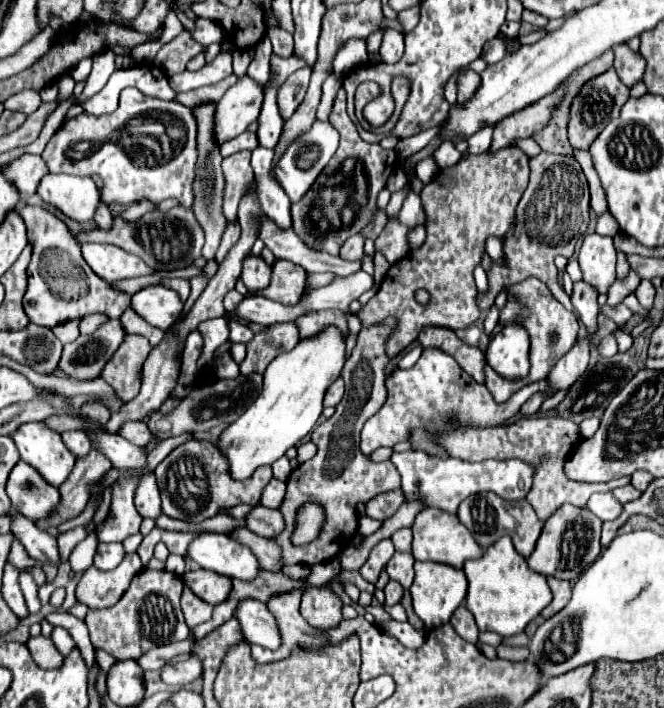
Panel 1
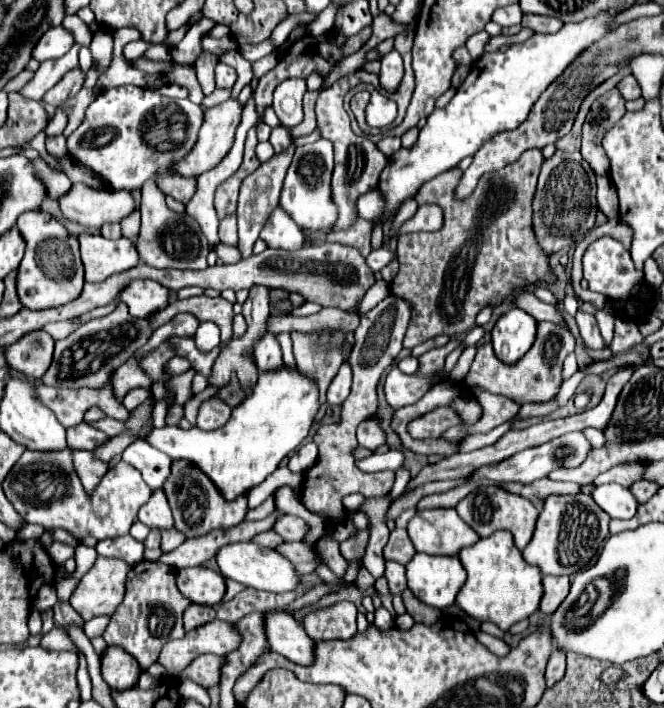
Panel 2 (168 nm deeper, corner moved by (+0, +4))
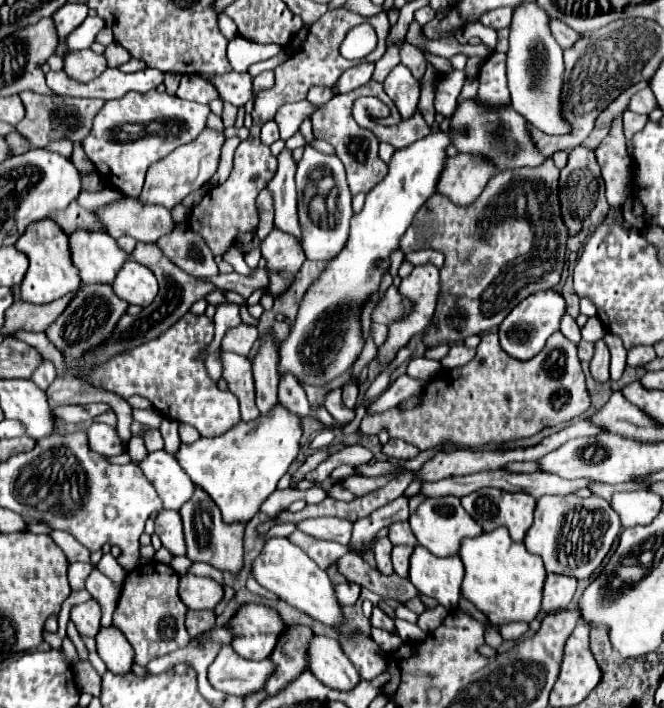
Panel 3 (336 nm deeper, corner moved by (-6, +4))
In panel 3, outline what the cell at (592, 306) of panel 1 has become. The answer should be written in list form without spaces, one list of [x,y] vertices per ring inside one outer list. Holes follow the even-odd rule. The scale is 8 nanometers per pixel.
[[[600,339],[600,341],[596,341],[596,353],[590,361],[590,373],[592,373],[594,381],[608,383],[610,381],[608,369],[610,369],[610,351],[608,351],[606,343]]]

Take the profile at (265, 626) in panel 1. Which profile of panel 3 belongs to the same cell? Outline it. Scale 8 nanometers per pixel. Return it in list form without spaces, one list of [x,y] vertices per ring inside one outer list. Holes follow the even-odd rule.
[[[314,635],[310,641],[310,671],[318,681],[336,691],[352,691],[362,681],[340,643],[324,635]]]

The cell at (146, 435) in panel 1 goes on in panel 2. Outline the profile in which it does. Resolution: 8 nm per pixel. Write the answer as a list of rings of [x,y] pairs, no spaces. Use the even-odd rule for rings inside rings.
[[[282,365],[272,371],[260,371],[254,393],[244,401],[244,405],[238,405],[232,411],[232,417],[224,427],[212,431],[198,427],[152,427],[144,441],[172,459],[190,459],[200,465],[220,493],[226,499],[234,499],[262,483],[280,461],[304,441],[318,409],[320,391],[316,379],[302,373],[298,367]]]

